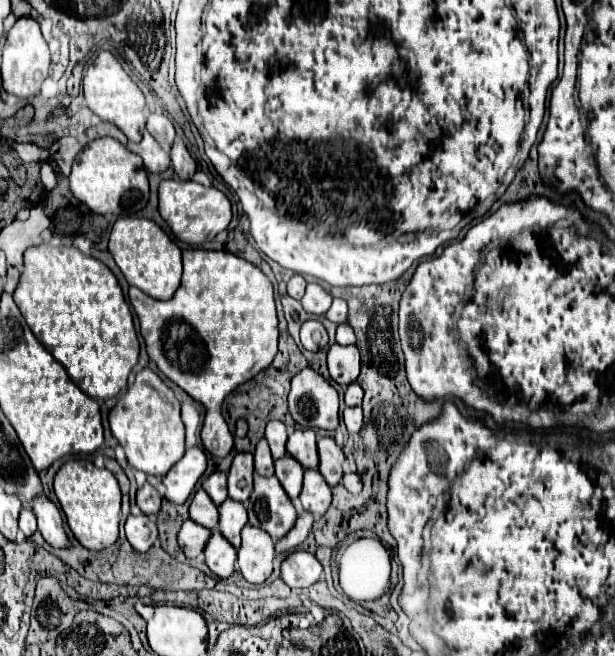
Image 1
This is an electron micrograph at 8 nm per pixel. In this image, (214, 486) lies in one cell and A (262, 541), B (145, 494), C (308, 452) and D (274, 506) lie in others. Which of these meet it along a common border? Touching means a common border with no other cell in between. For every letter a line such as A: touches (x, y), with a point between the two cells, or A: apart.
A: apart
B: apart
C: apart
D: apart

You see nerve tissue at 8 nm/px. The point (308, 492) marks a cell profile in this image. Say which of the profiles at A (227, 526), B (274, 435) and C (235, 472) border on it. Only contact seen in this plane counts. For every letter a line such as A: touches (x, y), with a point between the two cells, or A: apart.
A: apart
B: apart
C: apart

